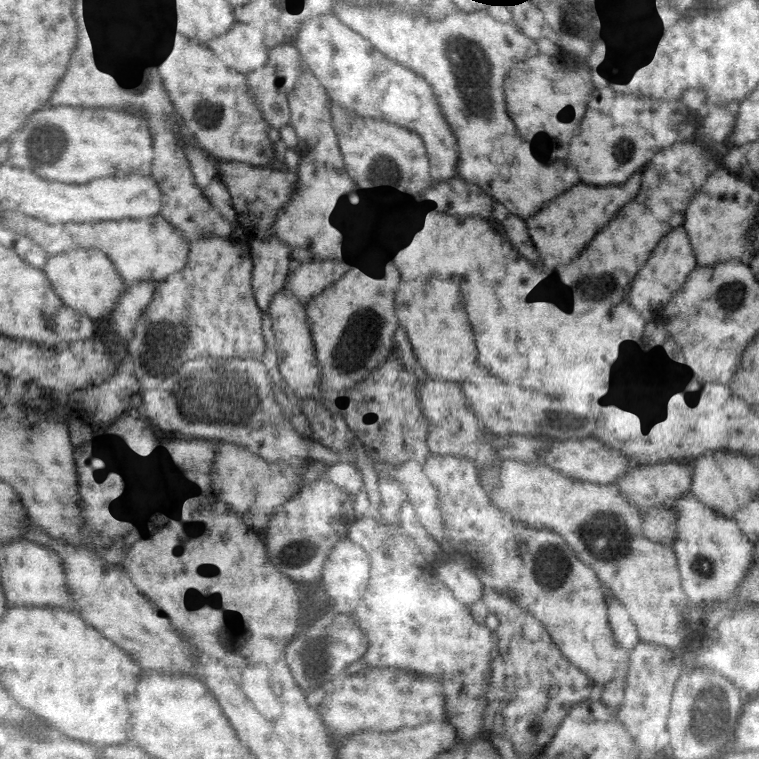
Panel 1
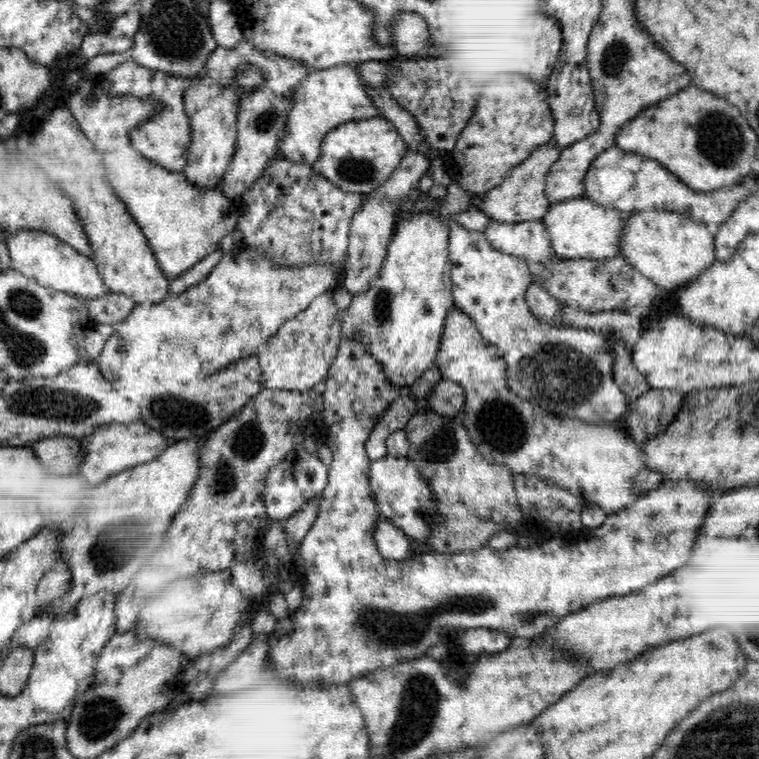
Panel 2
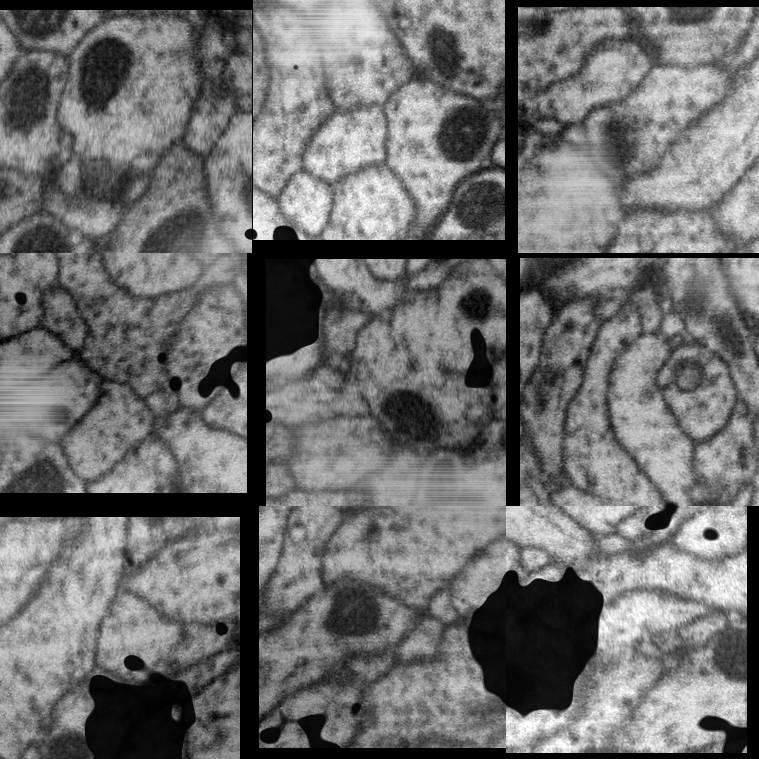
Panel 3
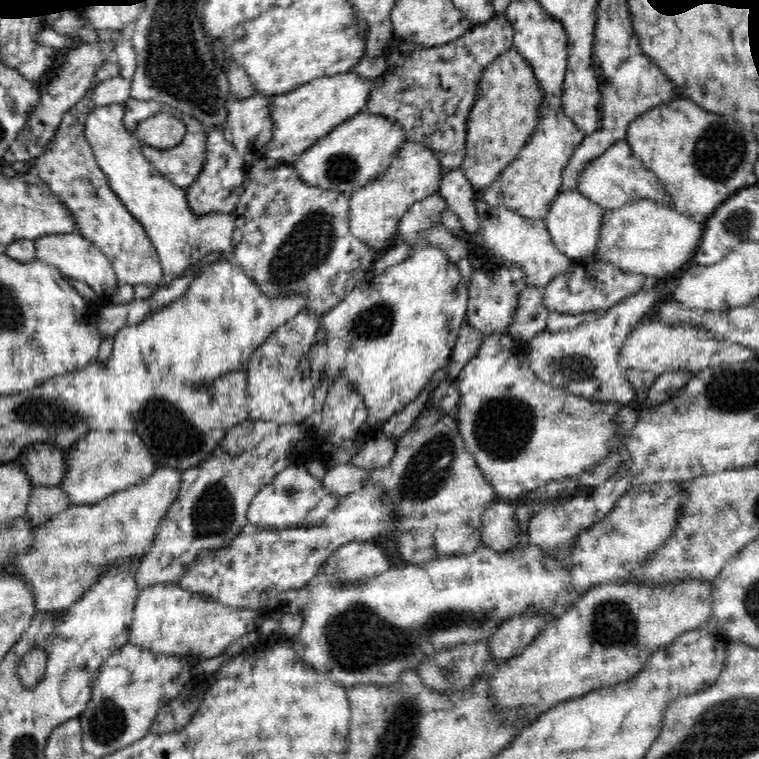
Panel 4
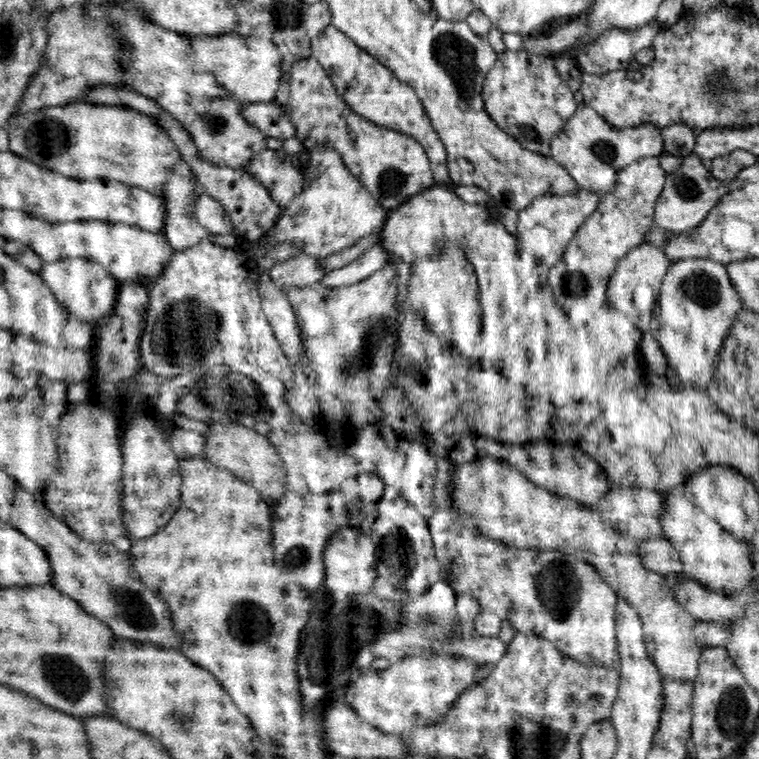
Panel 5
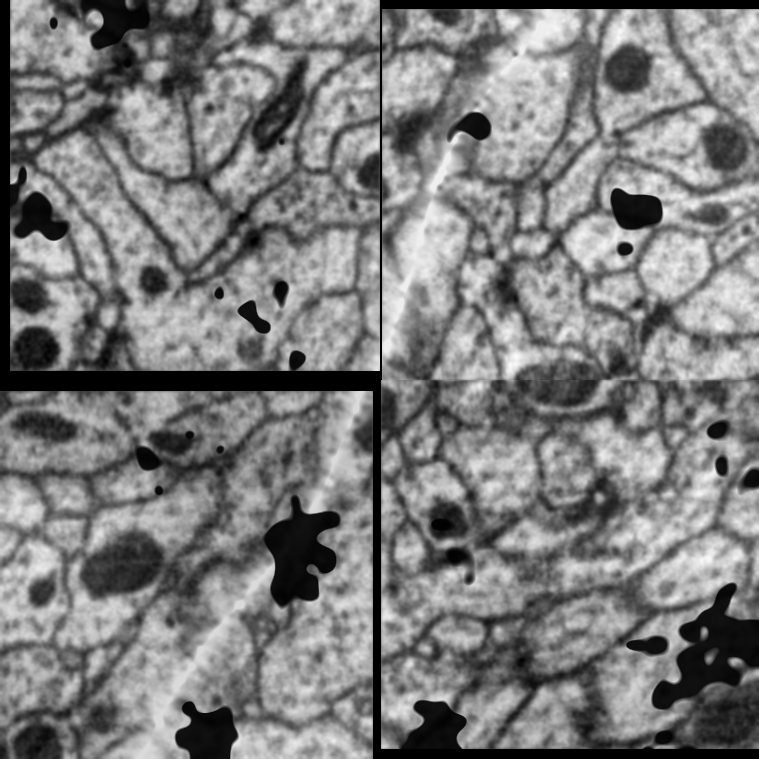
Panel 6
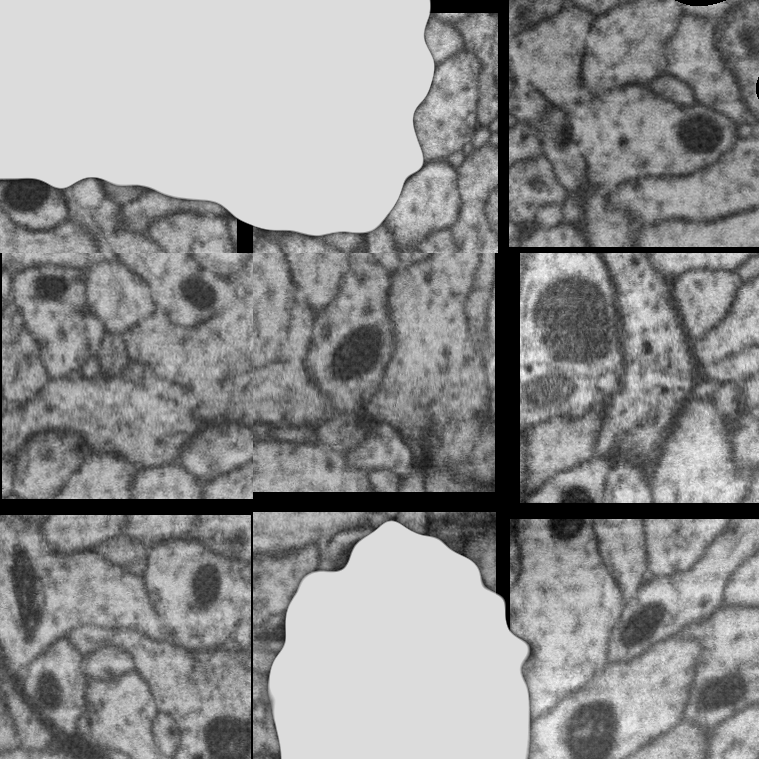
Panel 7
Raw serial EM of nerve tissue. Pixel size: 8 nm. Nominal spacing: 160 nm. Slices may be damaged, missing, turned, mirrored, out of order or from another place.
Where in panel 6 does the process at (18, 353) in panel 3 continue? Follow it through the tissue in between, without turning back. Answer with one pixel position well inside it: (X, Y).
(402, 94)

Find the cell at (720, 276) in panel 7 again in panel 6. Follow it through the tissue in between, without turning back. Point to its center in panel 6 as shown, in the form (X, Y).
(679, 261)

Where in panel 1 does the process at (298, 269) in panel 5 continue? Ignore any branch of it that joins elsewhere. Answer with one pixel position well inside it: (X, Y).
(271, 259)

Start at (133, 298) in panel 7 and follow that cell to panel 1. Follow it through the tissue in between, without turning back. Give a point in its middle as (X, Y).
(665, 270)

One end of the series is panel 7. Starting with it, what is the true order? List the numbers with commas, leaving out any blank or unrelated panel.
7, 5, 1, 6, 2, 4, 3

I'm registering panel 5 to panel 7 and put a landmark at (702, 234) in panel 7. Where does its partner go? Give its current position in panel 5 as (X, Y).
(61, 237)

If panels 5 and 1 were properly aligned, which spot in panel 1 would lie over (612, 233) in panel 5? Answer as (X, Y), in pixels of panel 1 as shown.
(628, 240)

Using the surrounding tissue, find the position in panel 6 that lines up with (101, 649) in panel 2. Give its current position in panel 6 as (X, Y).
(97, 661)

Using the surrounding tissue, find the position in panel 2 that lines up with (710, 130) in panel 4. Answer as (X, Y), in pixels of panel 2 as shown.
(709, 116)

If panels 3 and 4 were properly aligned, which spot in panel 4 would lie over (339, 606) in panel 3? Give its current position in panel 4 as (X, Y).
(599, 623)

